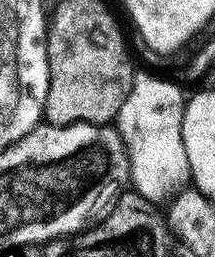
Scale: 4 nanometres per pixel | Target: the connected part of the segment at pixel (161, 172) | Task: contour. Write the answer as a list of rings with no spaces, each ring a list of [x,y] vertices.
[[[137,72],[133,76],[130,95],[126,95],[126,103],[122,103],[114,125],[128,153],[131,188],[147,201],[161,203],[189,188],[192,179],[190,163],[186,159],[186,143],[182,143],[186,93],[174,82],[164,77],[155,77],[155,72],[144,72]]]

